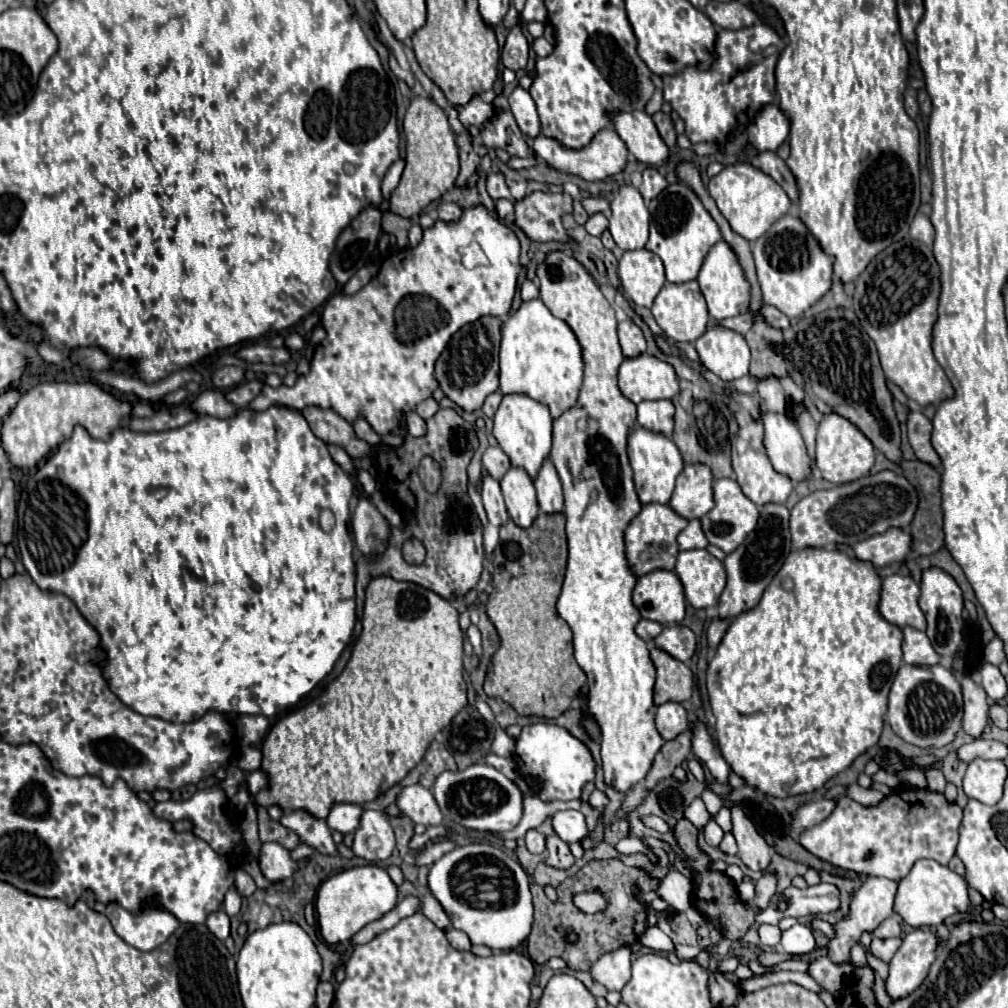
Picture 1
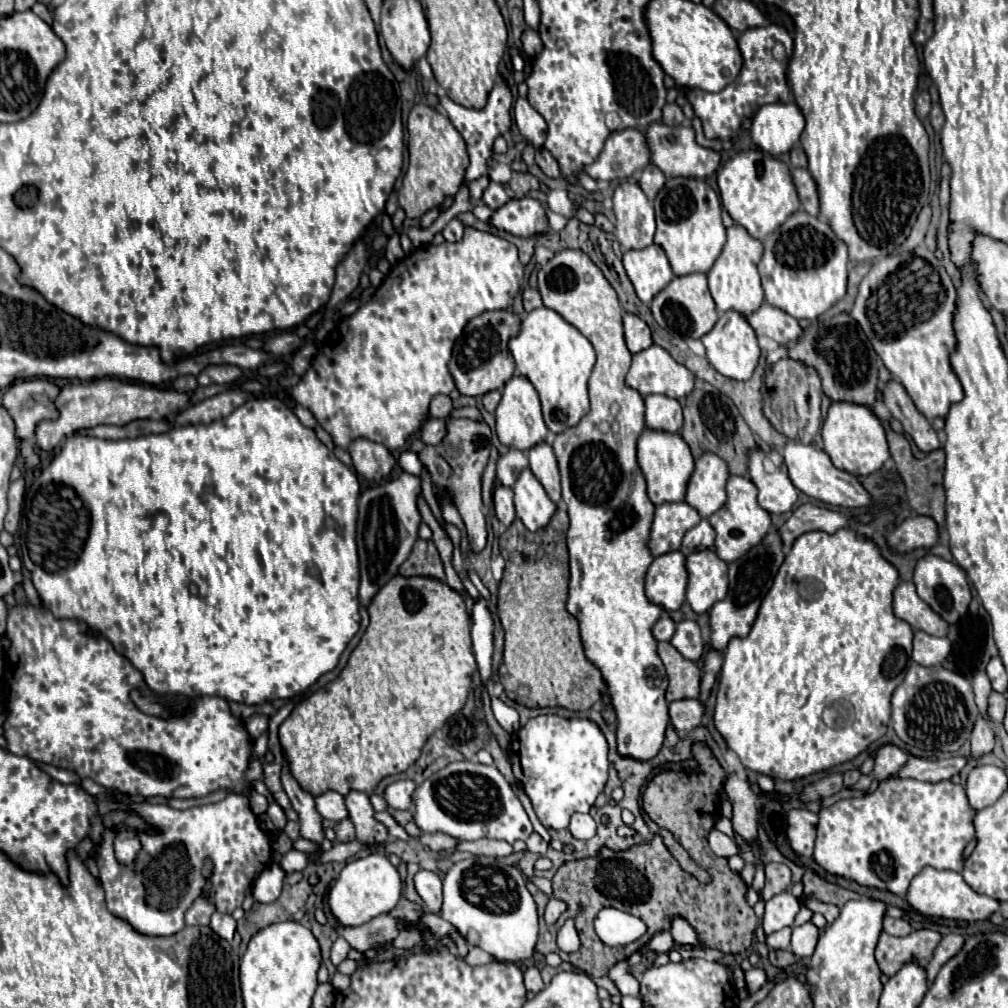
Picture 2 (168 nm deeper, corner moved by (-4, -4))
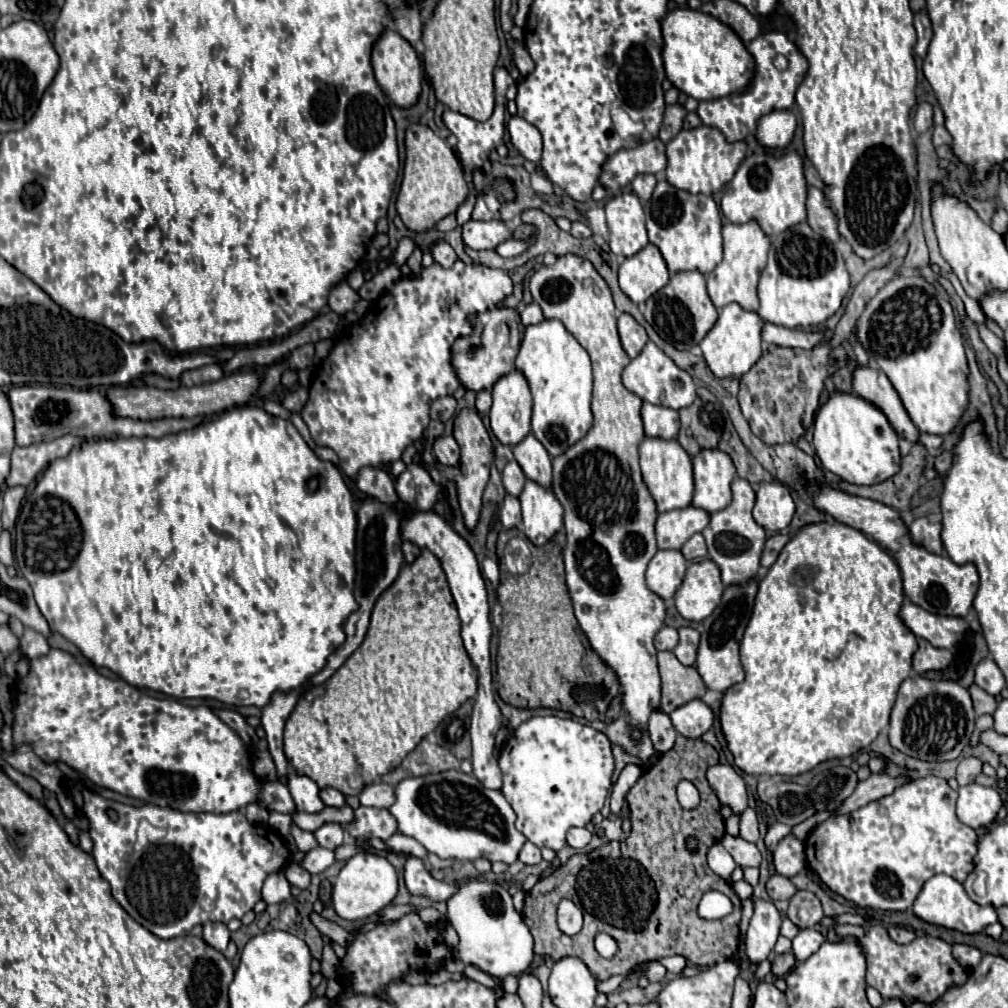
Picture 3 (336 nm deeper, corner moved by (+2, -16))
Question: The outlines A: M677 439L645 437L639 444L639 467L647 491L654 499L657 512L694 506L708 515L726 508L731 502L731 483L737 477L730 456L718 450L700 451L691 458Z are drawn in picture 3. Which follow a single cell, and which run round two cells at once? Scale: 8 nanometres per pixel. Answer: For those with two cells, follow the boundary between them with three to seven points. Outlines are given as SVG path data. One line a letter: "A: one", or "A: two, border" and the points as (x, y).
A: two, border (692, 458), (693, 491), (691, 504)

